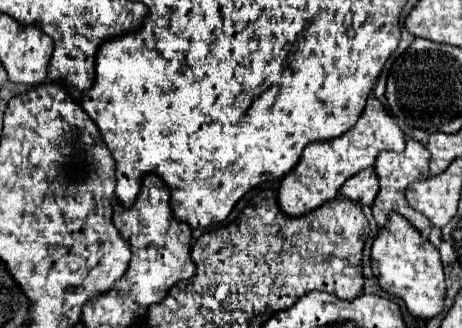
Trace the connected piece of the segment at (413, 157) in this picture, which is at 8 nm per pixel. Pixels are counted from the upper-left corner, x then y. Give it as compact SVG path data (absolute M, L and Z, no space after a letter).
M406 136L406 150L404 152L400 152L400 154L396 154L396 152L382 152L382 154L378 154L378 158L374 162L374 172L378 176L380 190L378 190L378 196L376 196L374 204L372 204L372 214L374 214L374 220L378 222L378 226L386 224L386 218L388 218L390 212L402 214L418 230L426 230L430 226L430 220L426 216L422 216L420 212L412 210L408 206L406 198L404 198L404 190L406 190L408 184L418 182L418 180L426 180L430 176L428 162L430 162L430 154L428 154L426 146L422 146L420 142L416 142L410 136Z

